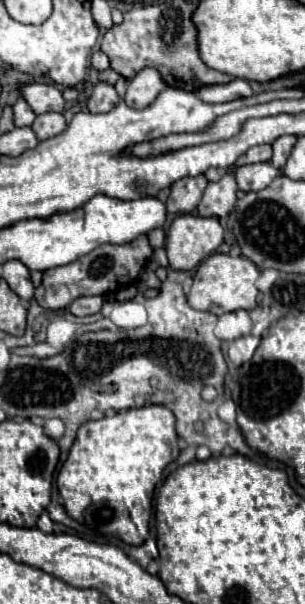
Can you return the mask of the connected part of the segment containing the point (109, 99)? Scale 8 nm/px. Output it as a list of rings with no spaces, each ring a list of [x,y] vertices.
[[[99,82],[93,88],[93,94],[89,98],[89,112],[91,114],[101,114],[101,112],[109,112],[115,104],[119,102],[119,96],[115,92],[115,88],[111,84]]]

